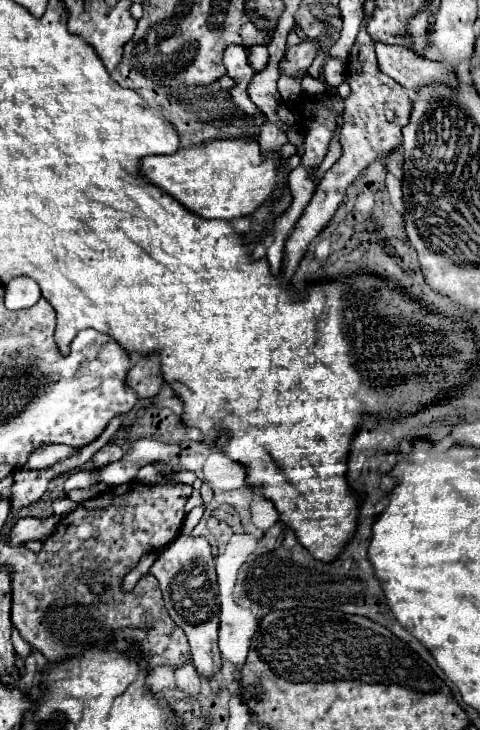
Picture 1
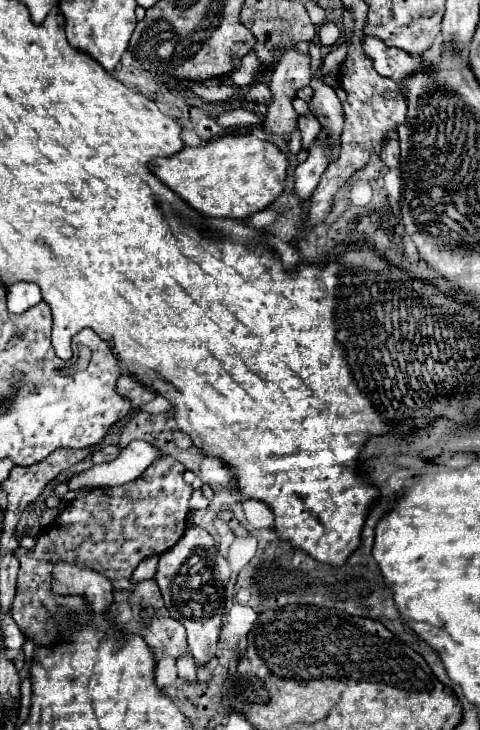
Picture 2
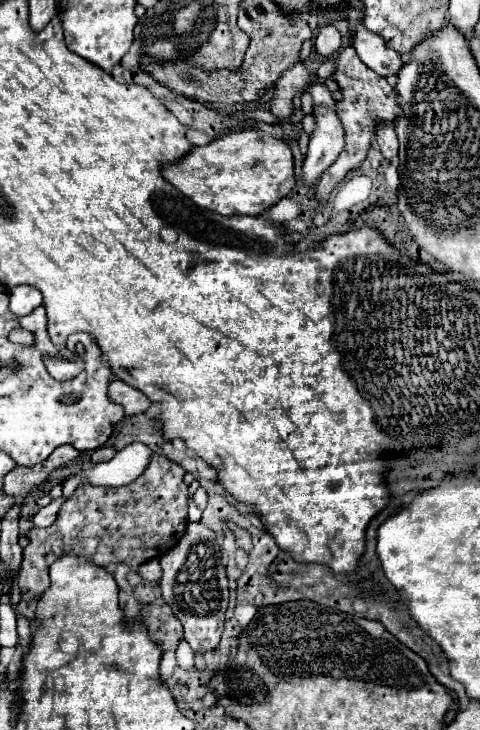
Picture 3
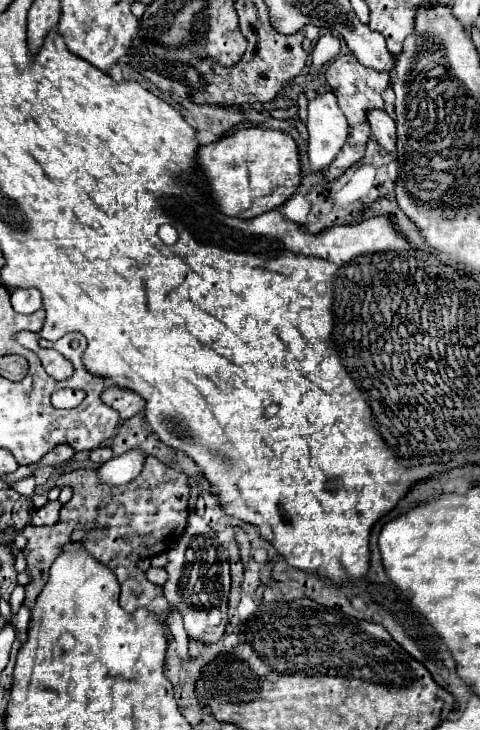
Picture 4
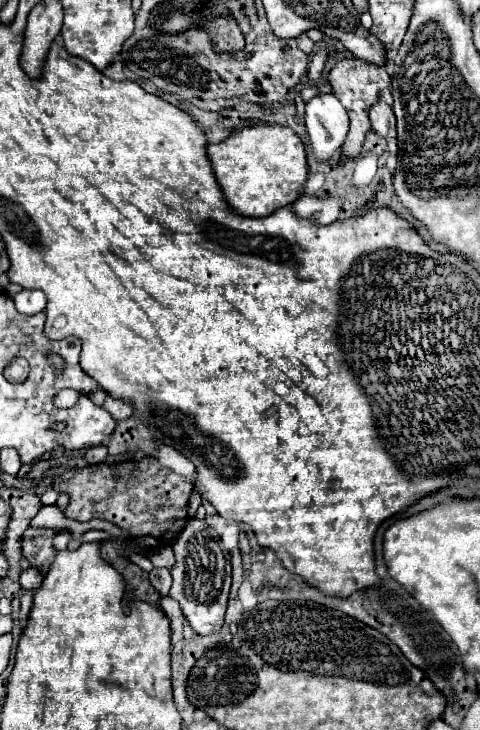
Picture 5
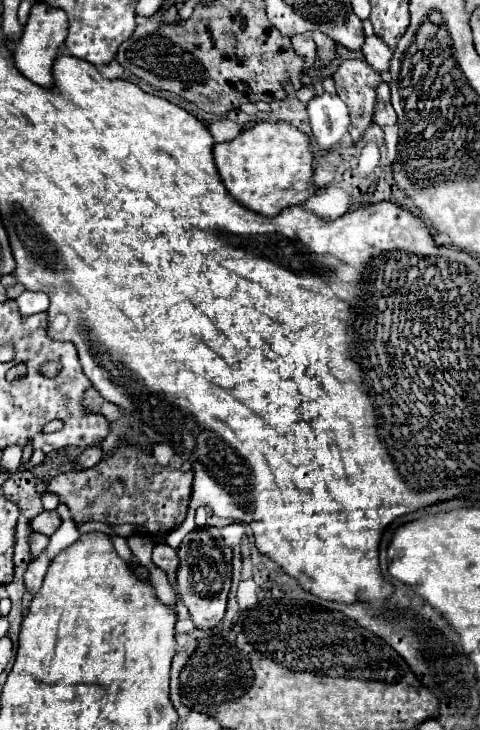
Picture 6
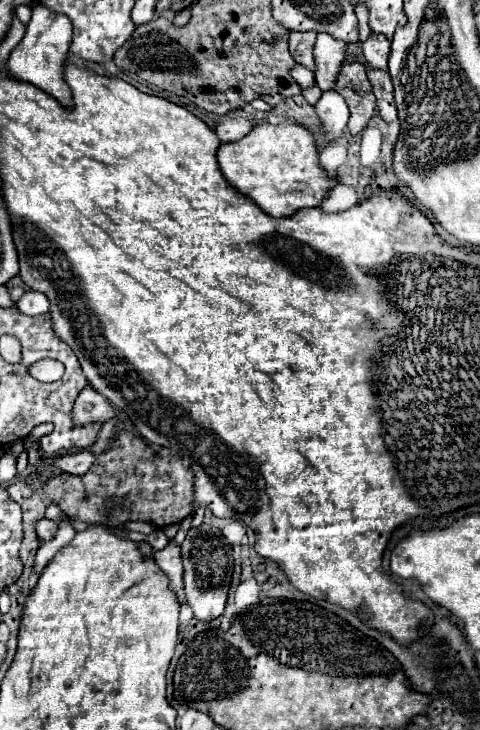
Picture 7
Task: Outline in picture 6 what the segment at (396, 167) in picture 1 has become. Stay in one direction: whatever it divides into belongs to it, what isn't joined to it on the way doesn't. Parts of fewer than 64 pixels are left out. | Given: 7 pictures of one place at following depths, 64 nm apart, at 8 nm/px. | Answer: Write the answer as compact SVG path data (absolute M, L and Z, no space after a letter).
M380 84L380 88L376 88L378 100L374 106L374 124L378 124L380 128L386 128L388 124L396 124L396 112L390 104L390 88L388 84Z

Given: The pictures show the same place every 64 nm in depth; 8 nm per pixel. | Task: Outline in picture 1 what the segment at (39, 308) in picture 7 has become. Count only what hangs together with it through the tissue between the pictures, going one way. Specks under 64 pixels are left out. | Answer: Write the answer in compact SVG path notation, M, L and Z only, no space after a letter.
M18 276L6 284L6 306L10 310L24 310L40 300L38 284L28 276Z

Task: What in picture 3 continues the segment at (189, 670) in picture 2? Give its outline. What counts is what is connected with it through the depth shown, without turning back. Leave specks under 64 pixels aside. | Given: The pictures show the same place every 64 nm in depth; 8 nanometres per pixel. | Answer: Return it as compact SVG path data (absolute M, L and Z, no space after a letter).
M180 640L178 648L176 648L176 660L178 660L180 668L194 668L194 652L186 640Z

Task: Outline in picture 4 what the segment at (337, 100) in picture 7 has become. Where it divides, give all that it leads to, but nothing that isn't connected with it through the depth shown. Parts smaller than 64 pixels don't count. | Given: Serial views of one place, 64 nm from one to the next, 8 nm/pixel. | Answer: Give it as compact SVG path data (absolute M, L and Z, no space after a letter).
M326 92L308 102L308 160L312 172L334 162L348 140L348 122L336 104L336 94Z

